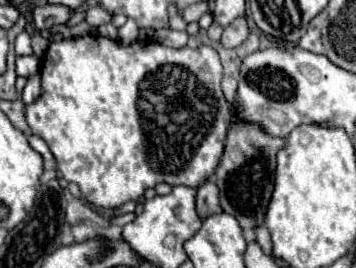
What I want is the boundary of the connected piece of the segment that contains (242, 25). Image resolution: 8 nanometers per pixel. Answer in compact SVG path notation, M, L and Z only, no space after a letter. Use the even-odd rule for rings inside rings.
M237 17L231 25L223 29L221 43L223 47L239 47L247 39L247 35L249 35L249 27L247 27L245 17Z

